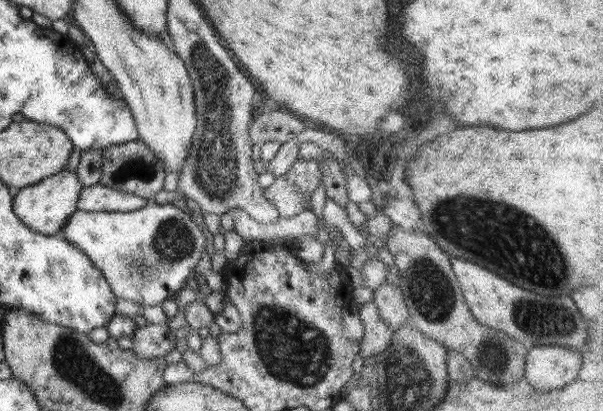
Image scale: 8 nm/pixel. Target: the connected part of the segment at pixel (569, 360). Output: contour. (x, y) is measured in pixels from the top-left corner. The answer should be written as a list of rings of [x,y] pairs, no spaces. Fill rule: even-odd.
[[[567,346],[529,347],[524,377],[539,391],[561,389],[577,379],[581,369],[579,351]]]

